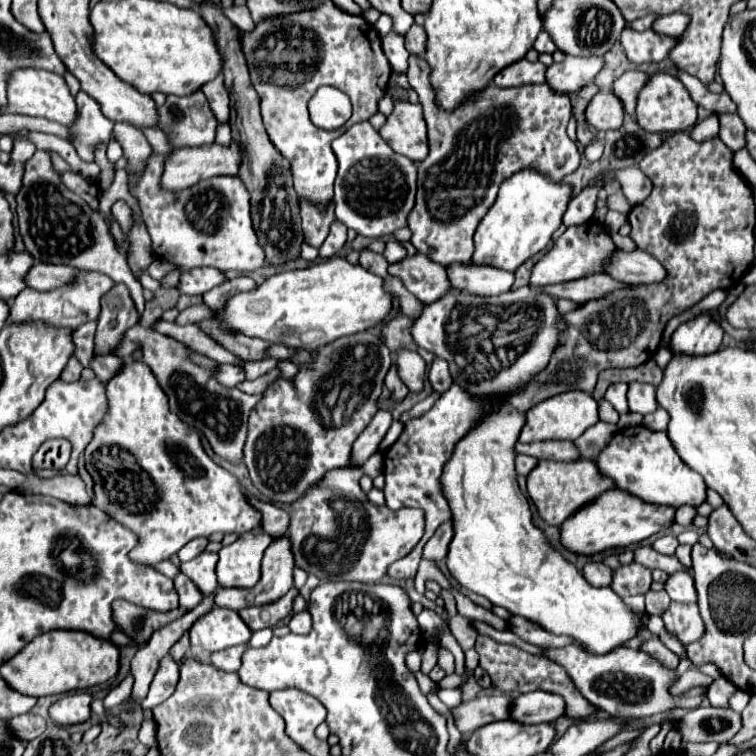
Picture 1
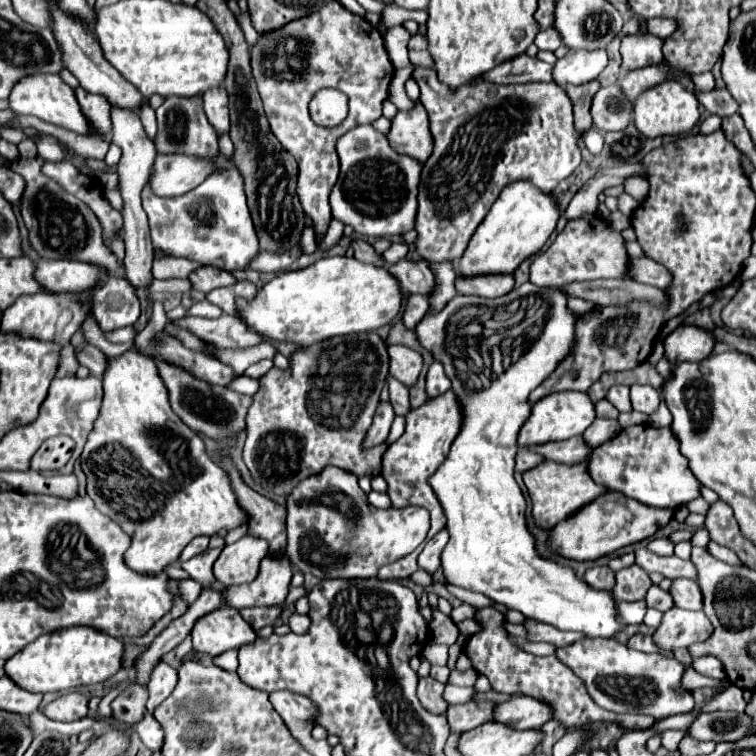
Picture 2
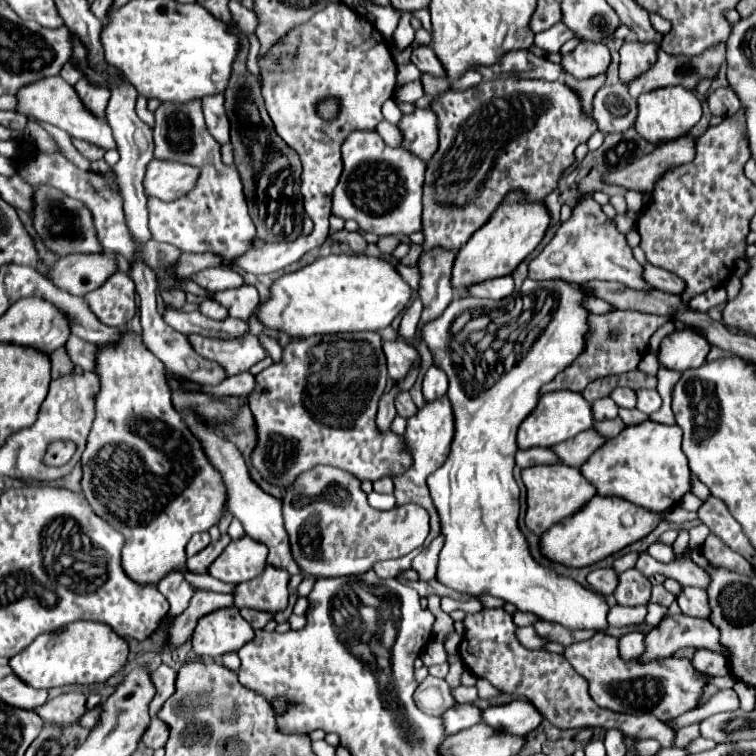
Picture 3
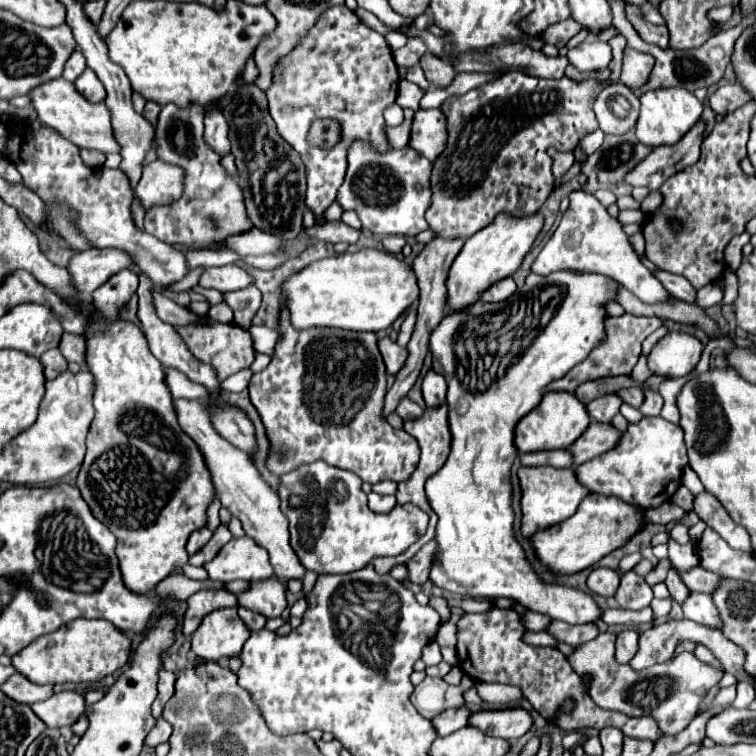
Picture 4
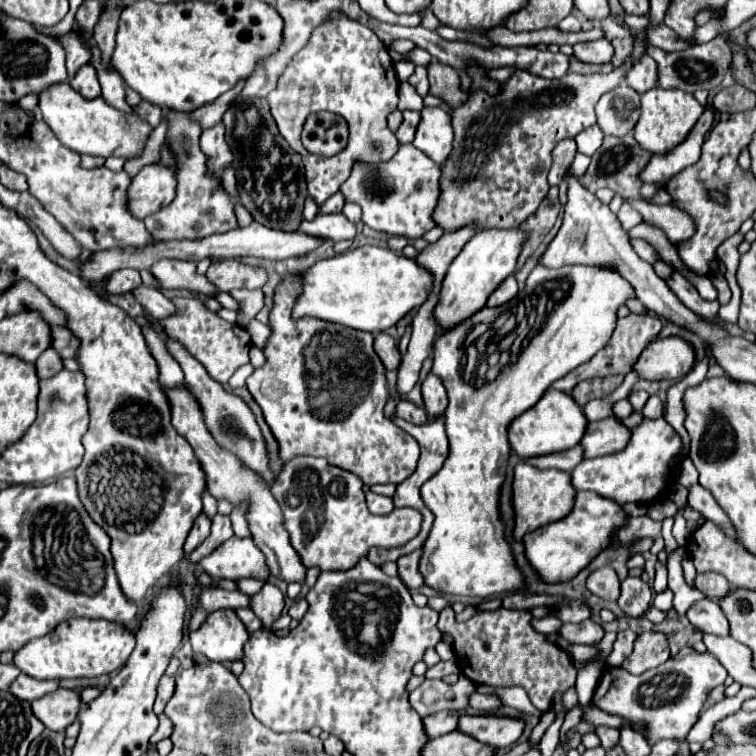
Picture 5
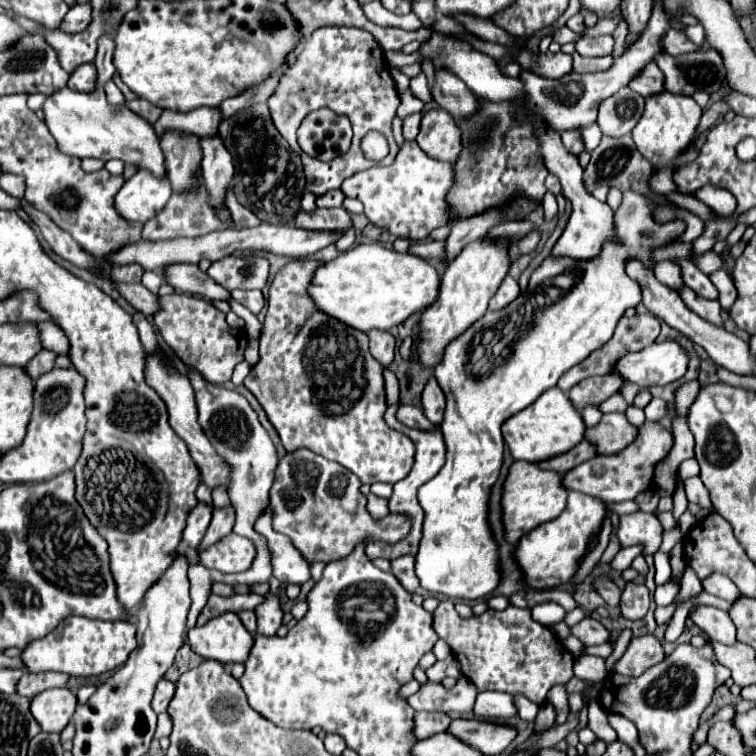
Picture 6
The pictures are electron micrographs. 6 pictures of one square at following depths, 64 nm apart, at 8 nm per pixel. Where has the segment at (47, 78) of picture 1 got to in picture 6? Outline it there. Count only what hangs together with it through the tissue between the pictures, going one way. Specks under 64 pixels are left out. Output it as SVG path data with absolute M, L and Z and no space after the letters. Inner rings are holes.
M110 36L100 38L98 42L98 80L94 92L74 92L70 88L62 88L48 96L44 104L44 120L50 128L50 134L54 136L58 150L76 156L76 158L98 158L98 160L112 160L118 158L126 166L134 166L138 170L148 170L156 178L166 176L166 164L164 154L160 148L160 138L150 122L146 122L142 116L134 114L128 106L114 106L104 98L104 84L112 78L116 72L112 64L114 54L114 40Z

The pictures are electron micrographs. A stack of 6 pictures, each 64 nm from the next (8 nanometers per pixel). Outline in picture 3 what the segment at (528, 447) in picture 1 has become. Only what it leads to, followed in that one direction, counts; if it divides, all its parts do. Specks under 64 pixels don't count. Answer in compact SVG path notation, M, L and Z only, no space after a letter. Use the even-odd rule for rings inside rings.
M588 428L582 434L570 438L570 442L562 442L552 450L562 458L566 466L580 468L600 446L606 444L606 440L608 438L604 438L596 428Z

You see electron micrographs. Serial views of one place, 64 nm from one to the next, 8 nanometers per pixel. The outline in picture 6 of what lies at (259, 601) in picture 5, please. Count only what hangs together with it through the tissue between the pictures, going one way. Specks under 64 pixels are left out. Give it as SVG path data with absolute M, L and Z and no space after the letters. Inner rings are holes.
M268 594L266 602L262 606L258 606L254 612L258 616L258 630L256 630L256 634L276 636L278 628L282 626L282 610L280 610L278 598L274 594Z

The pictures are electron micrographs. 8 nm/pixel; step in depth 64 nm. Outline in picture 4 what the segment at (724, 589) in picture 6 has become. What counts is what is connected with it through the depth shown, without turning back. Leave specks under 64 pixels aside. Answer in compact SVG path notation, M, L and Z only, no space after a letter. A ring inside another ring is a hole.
M696 566L690 572L682 572L682 580L684 584L692 590L692 592L704 592L704 594L714 594L720 582L720 576L708 570L702 570L700 566Z

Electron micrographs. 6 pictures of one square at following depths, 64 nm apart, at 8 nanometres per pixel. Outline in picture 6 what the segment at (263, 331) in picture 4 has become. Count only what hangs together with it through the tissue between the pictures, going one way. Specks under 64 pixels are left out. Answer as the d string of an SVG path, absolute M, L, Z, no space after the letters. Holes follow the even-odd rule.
M232 298L228 300L230 302L230 306L232 306L232 310L246 322L246 332L250 334L250 336L254 336L254 338L258 338L258 332L260 332L260 328L262 328L262 324L258 322L258 318L252 314L252 312L248 312L242 304L238 304L238 302L234 302Z

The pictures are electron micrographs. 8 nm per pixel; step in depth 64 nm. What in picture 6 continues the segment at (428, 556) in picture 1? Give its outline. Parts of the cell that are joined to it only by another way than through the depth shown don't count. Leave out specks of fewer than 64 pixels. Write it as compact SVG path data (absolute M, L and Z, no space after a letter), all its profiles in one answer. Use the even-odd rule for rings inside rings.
M400 556L390 562L390 572L398 578L398 582L408 590L416 592L418 578L414 574L414 556Z

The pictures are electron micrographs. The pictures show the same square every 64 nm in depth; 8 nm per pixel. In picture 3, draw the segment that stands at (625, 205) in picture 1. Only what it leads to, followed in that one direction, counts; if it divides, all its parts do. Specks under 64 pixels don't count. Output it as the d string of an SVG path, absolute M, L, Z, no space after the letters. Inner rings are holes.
M628 190L626 192L626 202L628 202L628 208L630 210L642 210L642 192L640 190Z

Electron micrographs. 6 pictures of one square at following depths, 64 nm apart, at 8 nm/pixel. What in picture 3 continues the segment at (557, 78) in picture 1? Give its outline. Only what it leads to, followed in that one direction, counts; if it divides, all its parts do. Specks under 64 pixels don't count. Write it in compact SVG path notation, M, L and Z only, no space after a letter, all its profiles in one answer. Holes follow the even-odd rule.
M580 42L572 52L562 56L562 66L576 78L596 76L606 72L610 64L610 50L604 42Z

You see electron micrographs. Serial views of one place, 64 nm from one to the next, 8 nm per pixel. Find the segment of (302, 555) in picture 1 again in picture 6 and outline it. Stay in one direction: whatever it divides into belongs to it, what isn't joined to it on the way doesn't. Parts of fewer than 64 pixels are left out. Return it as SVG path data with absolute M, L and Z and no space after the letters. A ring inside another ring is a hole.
M308 448L286 452L278 462L270 490L272 526L276 532L286 534L308 562L344 558L364 536L374 536L374 540L384 542L402 540L410 530L410 520L400 514L388 514L382 520L374 520L368 514L366 498L358 488L360 480L338 462L330 462Z

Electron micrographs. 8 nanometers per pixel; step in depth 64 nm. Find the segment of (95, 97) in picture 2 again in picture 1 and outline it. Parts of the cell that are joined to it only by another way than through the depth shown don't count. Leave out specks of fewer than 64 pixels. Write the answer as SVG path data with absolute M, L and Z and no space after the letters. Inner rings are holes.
M86 92L76 94L76 106L78 106L78 126L70 126L72 132L72 144L78 150L78 156L84 162L94 160L94 146L98 142L108 142L112 138L112 126L114 122L104 116L102 108L94 98L90 98Z

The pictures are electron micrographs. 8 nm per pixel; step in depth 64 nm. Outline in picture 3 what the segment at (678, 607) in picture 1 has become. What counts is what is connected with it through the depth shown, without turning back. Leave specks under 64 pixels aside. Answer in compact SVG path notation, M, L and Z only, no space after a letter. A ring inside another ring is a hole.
M666 616L656 628L646 632L646 650L638 658L640 662L652 662L652 660L664 660L670 658L676 650L684 646L694 648L708 648L712 652L722 654L724 658L730 658L730 652L720 642L718 628L710 620L690 618L690 616Z

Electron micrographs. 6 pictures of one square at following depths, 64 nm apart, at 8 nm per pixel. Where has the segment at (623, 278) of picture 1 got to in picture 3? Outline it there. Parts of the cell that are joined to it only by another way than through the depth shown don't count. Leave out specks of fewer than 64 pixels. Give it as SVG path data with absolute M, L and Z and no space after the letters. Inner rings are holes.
M646 264L644 274L646 274L646 282L656 286L658 290L664 290L664 292L670 292L670 294L676 294L676 296L684 294L684 290L686 290L686 282L682 278L678 278L676 274L666 272L666 270L658 268L658 266Z

